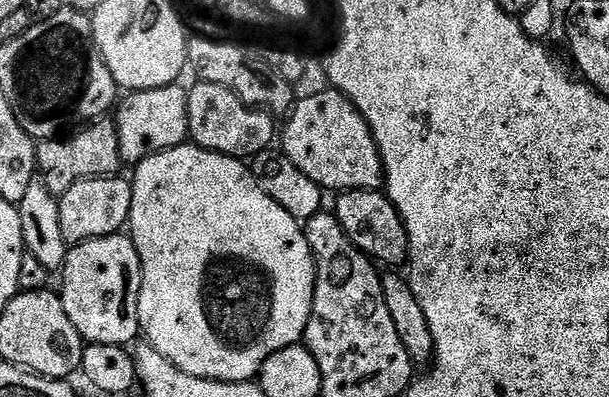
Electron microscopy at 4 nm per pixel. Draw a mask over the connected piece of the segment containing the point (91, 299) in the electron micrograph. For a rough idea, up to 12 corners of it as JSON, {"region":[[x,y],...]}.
{"region":[[127,233],[75,243],[58,290],[85,343],[141,333]]}

